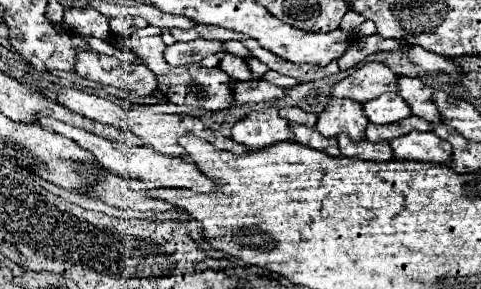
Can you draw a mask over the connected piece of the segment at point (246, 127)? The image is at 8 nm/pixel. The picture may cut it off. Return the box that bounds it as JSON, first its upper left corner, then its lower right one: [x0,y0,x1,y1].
[232,108,294,150]

